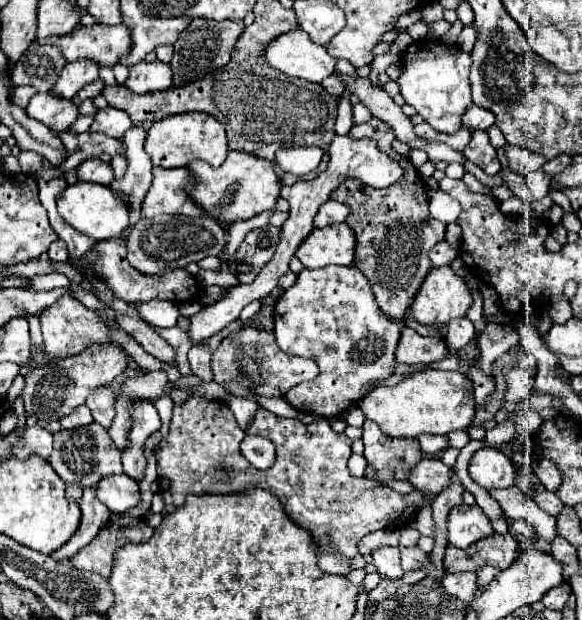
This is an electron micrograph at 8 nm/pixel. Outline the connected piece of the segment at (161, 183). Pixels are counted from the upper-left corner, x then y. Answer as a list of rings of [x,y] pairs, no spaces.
[[[153,167],[153,183],[143,201],[141,217],[153,219],[157,215],[189,215],[189,217],[205,217],[201,209],[195,209],[195,203],[183,195],[183,187],[191,183],[191,175],[187,169],[165,169]]]

